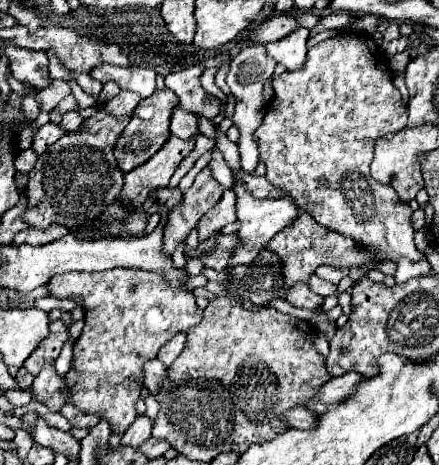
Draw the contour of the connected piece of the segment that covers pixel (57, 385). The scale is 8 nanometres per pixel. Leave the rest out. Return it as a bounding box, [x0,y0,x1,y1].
[32,364,68,412]

